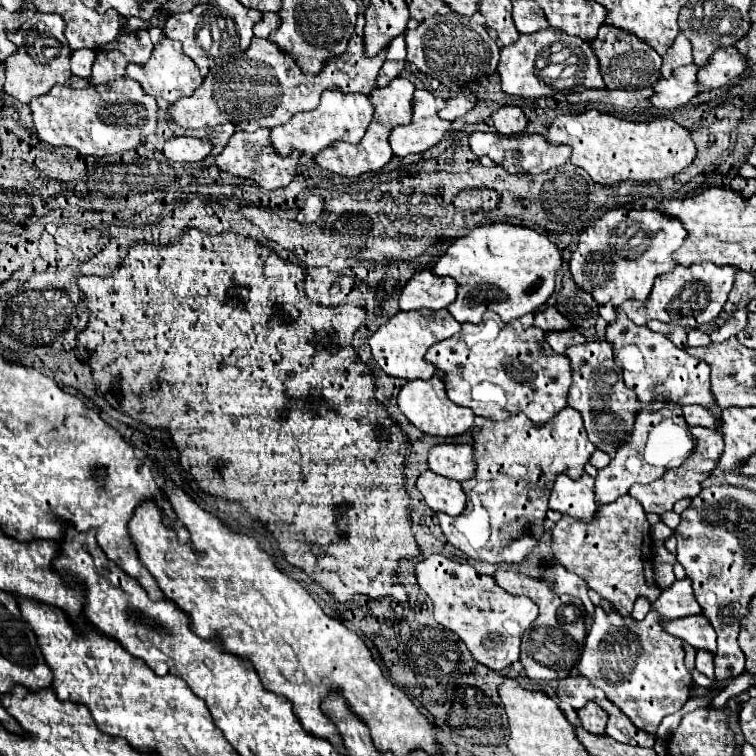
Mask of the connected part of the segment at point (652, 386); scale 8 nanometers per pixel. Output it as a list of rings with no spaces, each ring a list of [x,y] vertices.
[[[622,311],[616,313],[614,323],[608,323],[606,341],[614,347],[614,363],[620,365],[626,387],[636,393],[640,403],[666,401],[682,407],[694,403],[702,405],[720,421],[718,431],[722,431],[722,409],[714,405],[714,393],[710,393],[710,367],[702,359],[678,349],[664,335],[654,333],[648,327],[634,325]]]

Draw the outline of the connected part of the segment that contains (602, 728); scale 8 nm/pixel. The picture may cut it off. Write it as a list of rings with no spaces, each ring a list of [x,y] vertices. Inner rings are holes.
[[[594,701],[586,703],[584,709],[578,711],[580,723],[584,729],[588,729],[594,735],[606,735],[606,721],[608,721],[608,713],[598,707]]]

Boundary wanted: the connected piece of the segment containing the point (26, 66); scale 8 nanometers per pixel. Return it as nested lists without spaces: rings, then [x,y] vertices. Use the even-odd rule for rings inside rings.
[[[32,13],[22,29],[8,35],[10,41],[18,47],[18,53],[8,57],[6,61],[6,83],[4,91],[16,97],[20,103],[30,103],[32,97],[40,97],[48,93],[56,83],[68,83],[70,73],[70,55],[72,49],[66,45],[64,23],[58,15]]]

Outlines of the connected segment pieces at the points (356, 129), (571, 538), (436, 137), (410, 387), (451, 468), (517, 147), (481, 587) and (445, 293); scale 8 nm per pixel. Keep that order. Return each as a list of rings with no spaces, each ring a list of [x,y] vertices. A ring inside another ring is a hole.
[[[324,91],[324,97],[320,99],[320,105],[310,113],[298,113],[292,121],[286,125],[274,127],[270,133],[274,149],[286,157],[294,149],[304,155],[318,155],[326,145],[334,141],[346,141],[346,143],[358,143],[362,141],[370,119],[374,115],[374,107],[368,101],[366,95],[360,93],[340,93],[340,91]]]
[[[622,495],[618,501],[602,505],[598,509],[598,521],[594,523],[562,515],[552,529],[556,559],[566,565],[568,571],[582,577],[588,587],[604,597],[622,617],[630,615],[632,601],[638,597],[646,597],[650,603],[654,603],[662,593],[654,579],[650,545],[650,523],[646,521],[646,513],[642,511],[640,503],[630,495]]]
[[[426,89],[414,93],[414,117],[408,127],[396,127],[390,135],[390,145],[396,157],[422,153],[434,147],[450,129],[450,121],[440,119],[438,111],[446,105],[442,97]]]
[[[434,373],[434,377],[428,381],[422,381],[422,379],[408,381],[398,393],[398,407],[412,425],[416,425],[420,431],[424,431],[428,435],[456,437],[456,435],[466,433],[468,427],[474,423],[474,413],[470,413],[470,409],[458,407],[448,399],[444,383],[440,381],[438,373]]]
[[[434,445],[428,457],[430,471],[454,479],[454,481],[468,481],[474,477],[474,449],[472,445]]]
[[[472,133],[470,139],[470,149],[474,155],[490,157],[496,165],[504,167],[510,175],[538,175],[544,173],[552,167],[560,167],[570,159],[570,147],[568,145],[552,145],[548,143],[542,135],[512,135],[512,137],[502,137],[500,133]]]
[[[430,555],[416,563],[416,579],[432,601],[434,619],[466,643],[474,661],[492,671],[502,671],[520,659],[520,639],[538,615],[538,607],[528,597],[510,595],[490,575],[482,575],[472,565],[444,555]]]
[[[424,269],[424,271],[414,273],[414,275],[408,279],[408,283],[402,287],[398,305],[400,305],[402,311],[422,309],[422,307],[426,307],[426,309],[444,309],[444,307],[448,307],[454,299],[456,299],[456,283],[454,283],[454,279],[450,279],[450,277],[436,277],[436,275],[432,275],[428,269]]]

